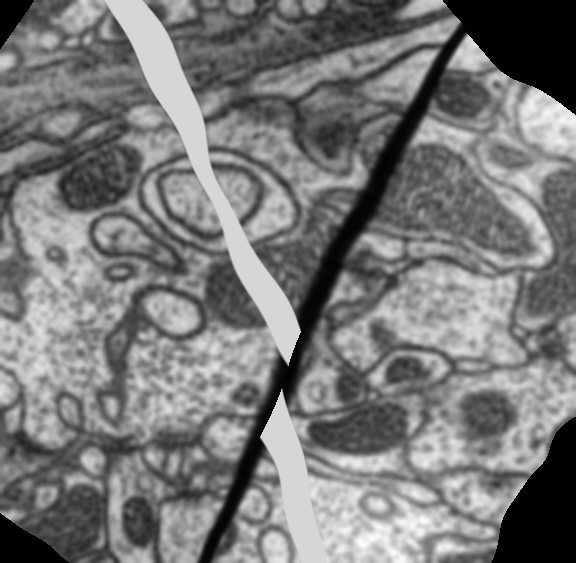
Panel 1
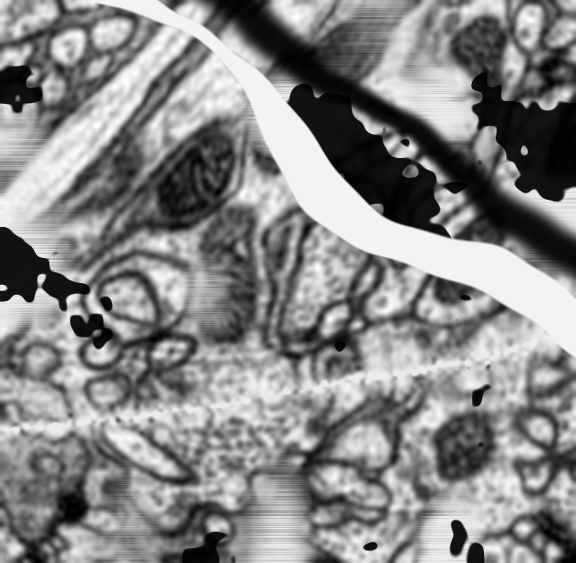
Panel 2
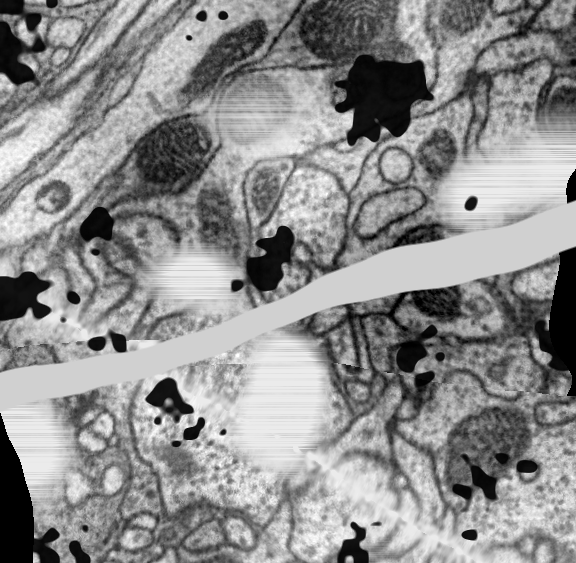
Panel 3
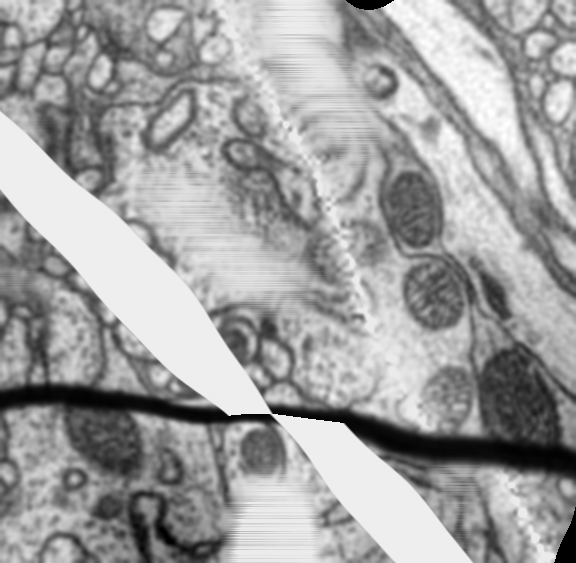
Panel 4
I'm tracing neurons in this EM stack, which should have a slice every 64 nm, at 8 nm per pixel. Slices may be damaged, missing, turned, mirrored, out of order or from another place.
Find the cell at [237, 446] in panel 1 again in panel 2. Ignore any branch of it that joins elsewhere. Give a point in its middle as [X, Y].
[346, 396]

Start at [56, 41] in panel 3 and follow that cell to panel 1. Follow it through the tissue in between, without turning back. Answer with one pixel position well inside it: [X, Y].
[314, 1]

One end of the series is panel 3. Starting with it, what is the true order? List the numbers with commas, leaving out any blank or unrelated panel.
3, 4, 2, 1

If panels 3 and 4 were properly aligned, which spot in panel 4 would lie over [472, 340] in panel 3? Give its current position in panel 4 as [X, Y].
[221, 484]

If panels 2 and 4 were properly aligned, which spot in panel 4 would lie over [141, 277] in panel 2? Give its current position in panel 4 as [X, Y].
[349, 155]

